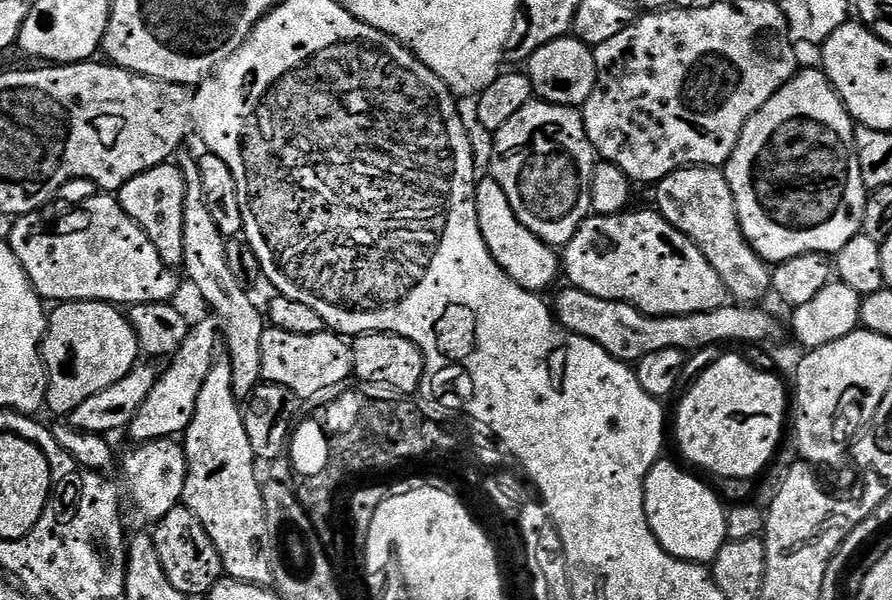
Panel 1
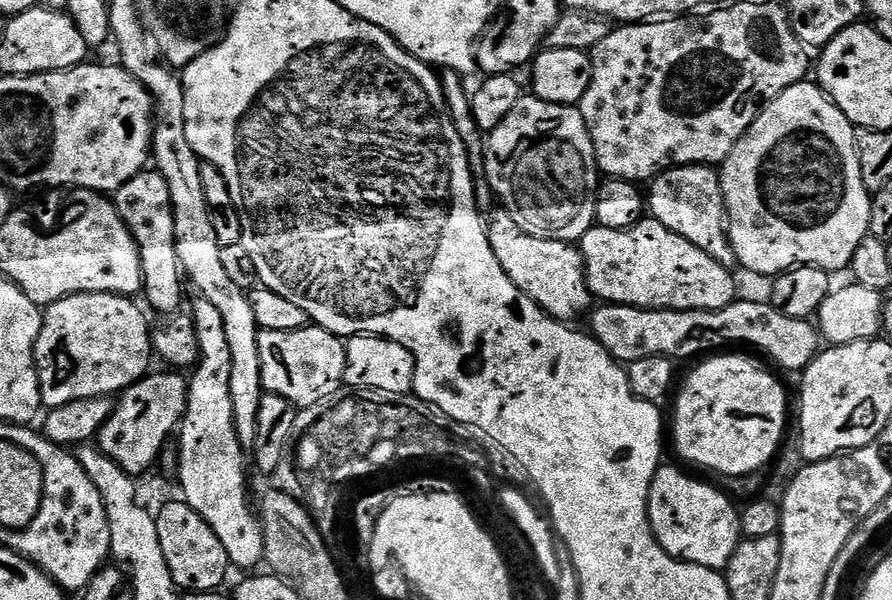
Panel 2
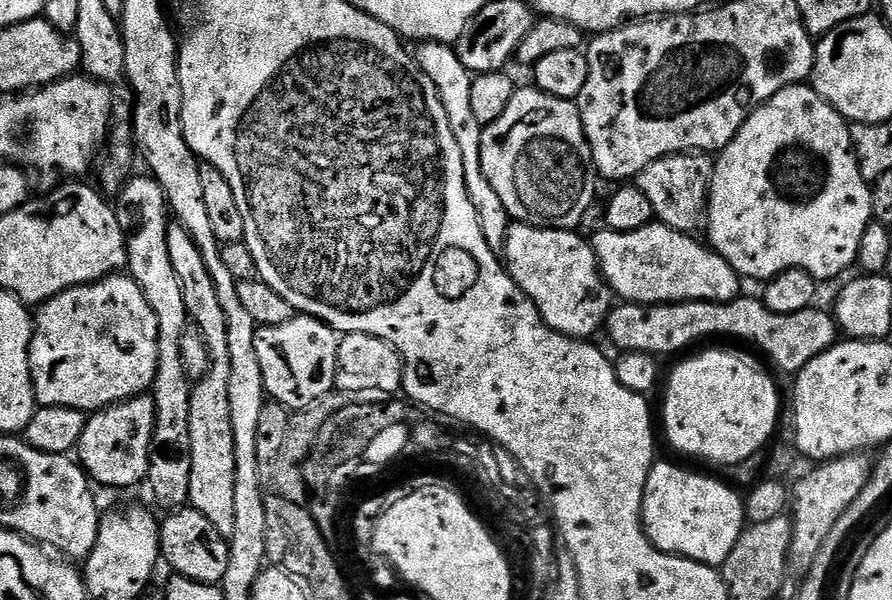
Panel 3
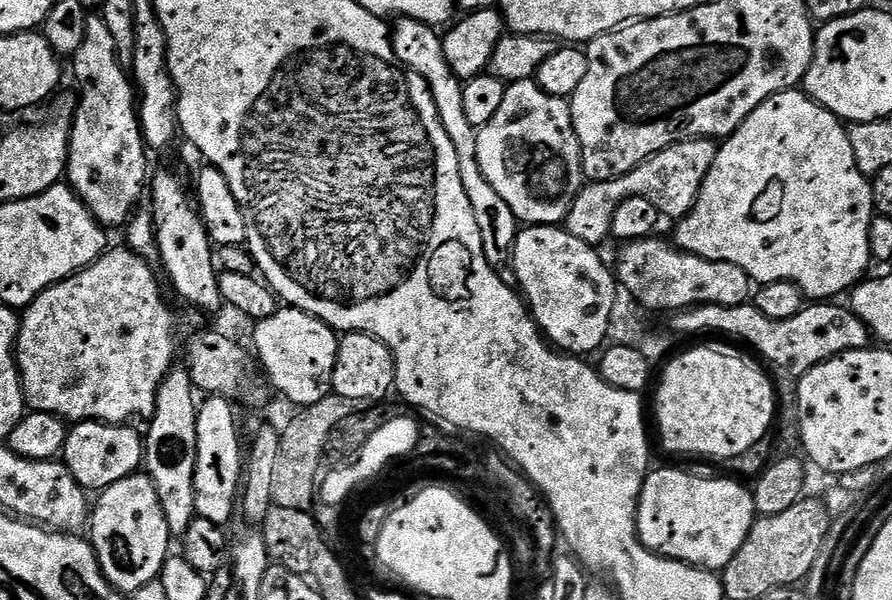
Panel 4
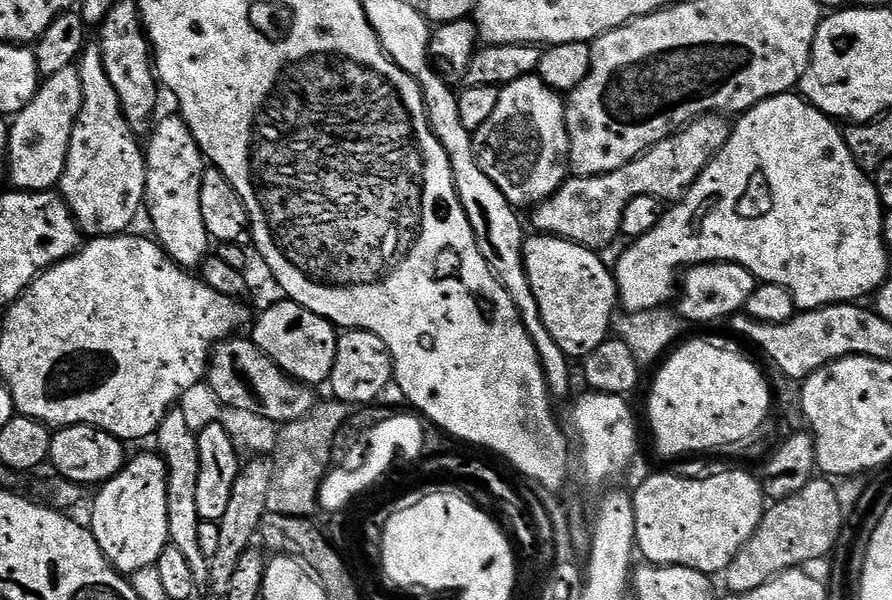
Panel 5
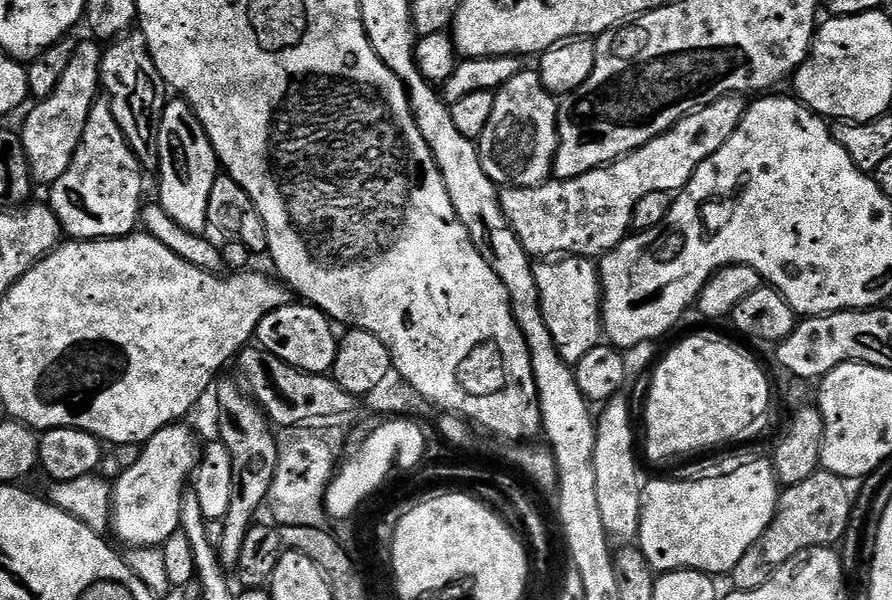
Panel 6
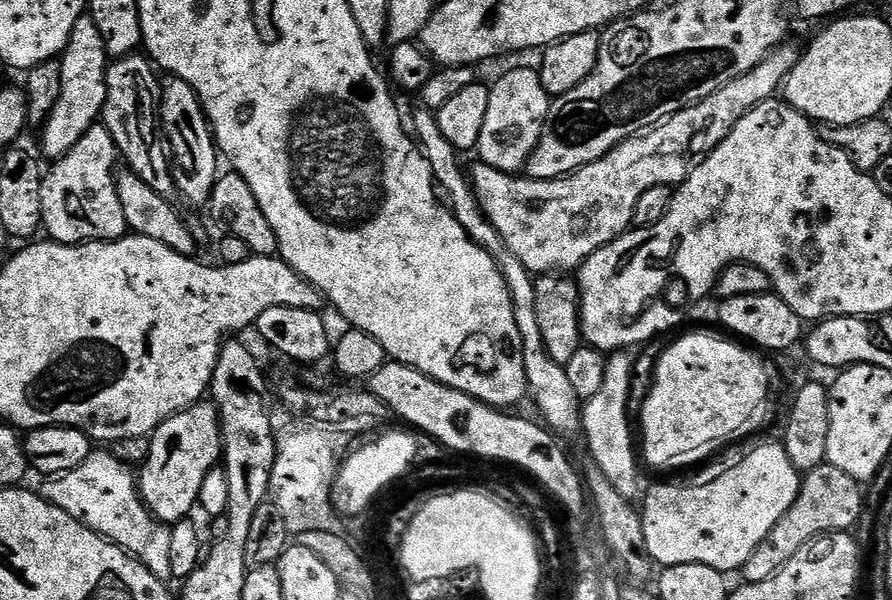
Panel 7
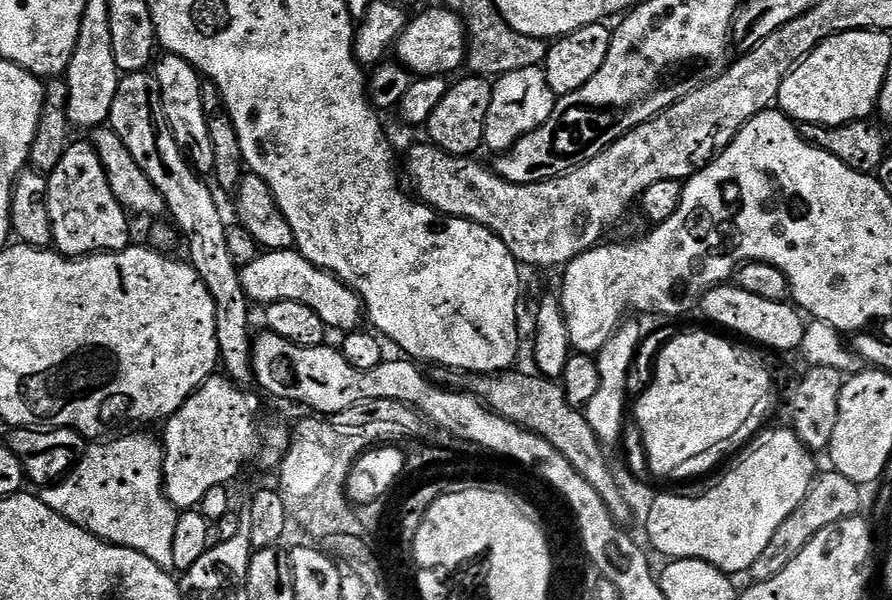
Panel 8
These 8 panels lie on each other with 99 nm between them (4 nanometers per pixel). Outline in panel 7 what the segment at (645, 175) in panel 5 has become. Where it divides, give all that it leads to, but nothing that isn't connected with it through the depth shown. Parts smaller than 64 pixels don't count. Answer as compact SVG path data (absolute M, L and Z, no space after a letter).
M785 42L781 44L779 48L775 48L775 50L771 52L771 54L768 55L768 57L766 57L766 59L763 60L761 64L756 66L754 70L750 70L744 76L734 78L734 82L730 82L726 86L722 86L722 90L718 90L714 94L710 94L710 98L706 98L705 100L702 101L702 103L695 104L694 106L690 106L686 110L682 110L678 114L674 114L673 116L670 117L669 120L665 120L664 123L657 124L656 127L650 128L648 129L648 131L640 133L639 136L632 136L631 138L629 138L629 140L624 140L622 143L618 145L617 148L607 152L607 154L605 154L598 162L594 162L593 164L587 164L584 168L578 169L570 176L561 176L559 180L533 180L524 174L513 174L510 172L503 172L502 170L494 170L494 166L486 166L485 164L479 162L473 163L474 164L473 168L470 168L470 179L472 182L472 191L475 192L476 194L476 201L479 202L480 209L482 209L482 211L484 212L484 216L490 222L490 226L494 226L494 230L498 230L498 234L503 238L504 245L510 250L510 254L514 254L514 258L518 258L518 262L522 262L522 266L526 266L526 270L528 272L531 272L533 274L568 274L568 271L570 271L571 268L572 271L579 269L580 265L586 262L586 258L590 258L590 254L594 254L598 250L602 250L602 246L606 246L610 242L614 242L615 240L617 240L618 237L624 235L625 232L629 231L629 229L633 227L632 219L634 218L634 206L638 206L638 198L642 198L642 194L646 194L646 190L651 190L651 188L654 186L679 186L683 184L684 181L688 179L689 172L691 172L693 168L698 167L698 165L700 165L700 161L703 160L704 157L709 156L710 153L712 153L714 149L716 149L716 147L719 146L725 140L725 138L727 138L727 136L730 134L730 130L734 130L734 126L737 124L739 120L742 119L742 117L744 117L745 114L747 114L750 110L754 110L754 106L758 106L762 102L766 102L767 100L773 99L773 97L775 97L777 93L781 91L785 79L788 77L789 74L792 73L792 71L794 70L794 66L800 61L801 55L802 55L801 49L799 47L796 49L795 46L792 45L792 42Z

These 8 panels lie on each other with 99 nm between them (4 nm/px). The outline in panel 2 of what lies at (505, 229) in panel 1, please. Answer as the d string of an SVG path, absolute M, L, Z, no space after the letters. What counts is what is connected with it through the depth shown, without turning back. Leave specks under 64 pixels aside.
M496 210L487 221L488 241L494 250L494 258L506 270L510 282L518 286L538 305L543 312L556 320L576 322L580 315L593 307L594 297L588 288L588 277L584 274L584 257L579 247L567 240L547 240L523 232L510 213Z

